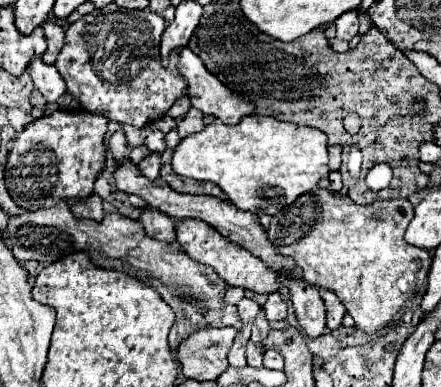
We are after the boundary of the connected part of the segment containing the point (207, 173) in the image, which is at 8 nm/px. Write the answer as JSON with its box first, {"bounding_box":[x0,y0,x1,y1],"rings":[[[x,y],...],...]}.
{"bounding_box":[172,116,332,214],"rings":[[[246,116],[236,126],[226,126],[220,120],[214,120],[208,124],[202,132],[192,134],[184,138],[174,152],[172,168],[176,174],[194,178],[200,182],[214,182],[222,188],[222,192],[228,196],[228,200],[246,212],[264,212],[264,214],[276,214],[284,206],[292,204],[298,196],[312,192],[320,188],[320,180],[328,178],[332,172],[328,166],[328,140],[326,134],[308,128],[308,126],[294,126],[288,122],[274,120],[272,116]]]}

